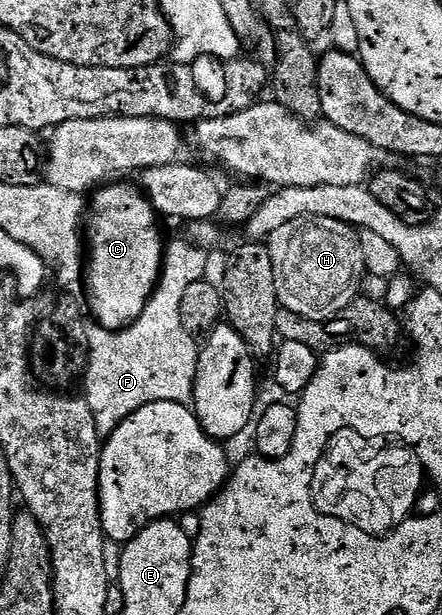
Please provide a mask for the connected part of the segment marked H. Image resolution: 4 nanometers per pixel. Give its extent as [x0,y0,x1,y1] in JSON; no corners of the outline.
[267,216,367,323]

